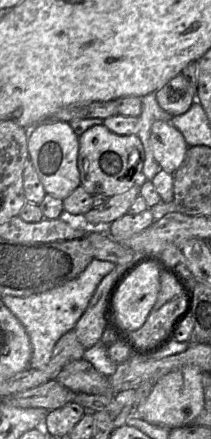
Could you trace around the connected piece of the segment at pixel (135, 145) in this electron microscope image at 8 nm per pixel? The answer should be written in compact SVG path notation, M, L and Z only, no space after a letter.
M103 124L92 126L79 137L77 166L80 185L90 195L104 194L108 197L141 185L146 180L142 173L144 156L143 145L137 135L118 135Z

